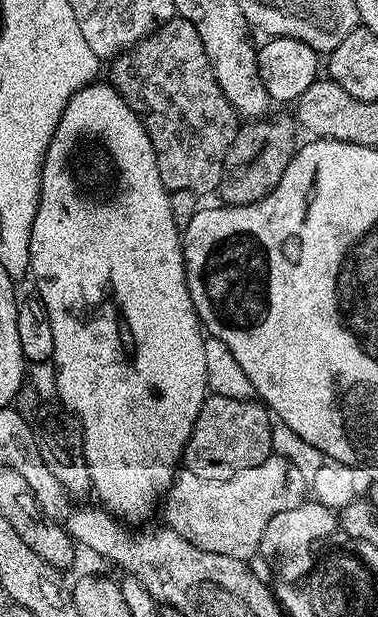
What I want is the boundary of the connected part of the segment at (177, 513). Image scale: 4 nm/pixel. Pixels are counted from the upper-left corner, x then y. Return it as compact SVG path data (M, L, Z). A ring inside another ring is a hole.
M275 453L262 465L242 469L242 473L234 473L226 481L207 483L202 477L180 469L162 499L163 522L178 537L198 549L206 549L206 553L252 561L256 551L258 555L261 550L262 533L266 533L271 518L286 513L286 509L298 509L298 505L306 502L309 491L309 480L286 457Z

